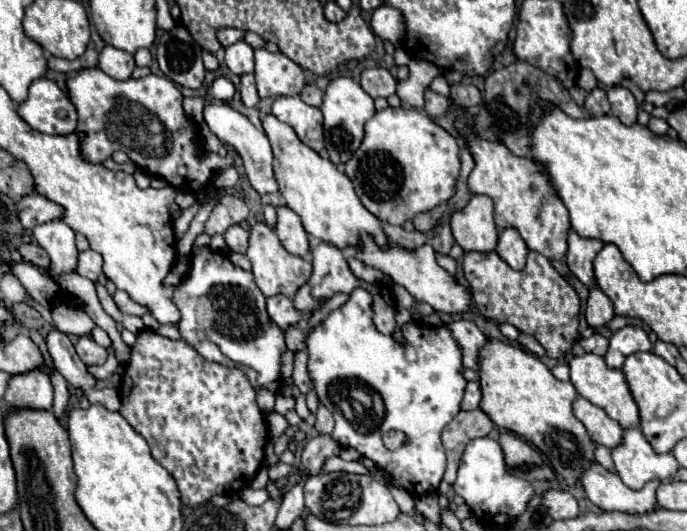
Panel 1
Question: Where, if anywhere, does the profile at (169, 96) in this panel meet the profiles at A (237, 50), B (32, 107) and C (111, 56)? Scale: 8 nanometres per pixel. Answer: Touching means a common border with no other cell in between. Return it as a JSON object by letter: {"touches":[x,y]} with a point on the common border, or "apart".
{"A":"apart","B":{"touches":[75,109]},"C":{"touches":[110,75]}}

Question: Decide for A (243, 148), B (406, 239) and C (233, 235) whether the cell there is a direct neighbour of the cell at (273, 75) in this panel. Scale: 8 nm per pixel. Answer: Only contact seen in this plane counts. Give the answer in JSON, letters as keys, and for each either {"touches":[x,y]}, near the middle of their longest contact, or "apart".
{"A":"apart","B":"apart","C":"apart"}

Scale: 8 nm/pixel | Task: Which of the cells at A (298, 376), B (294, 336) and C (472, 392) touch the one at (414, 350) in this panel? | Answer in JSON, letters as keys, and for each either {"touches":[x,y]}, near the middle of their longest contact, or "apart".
{"A":{"touches":[307,370]},"B":{"touches":[304,341]},"C":{"touches":[462,395]}}

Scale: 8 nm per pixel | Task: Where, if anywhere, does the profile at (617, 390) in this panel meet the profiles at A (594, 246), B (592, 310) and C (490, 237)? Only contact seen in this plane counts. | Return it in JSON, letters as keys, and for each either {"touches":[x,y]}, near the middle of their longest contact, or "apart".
{"A":"apart","B":"apart","C":"apart"}

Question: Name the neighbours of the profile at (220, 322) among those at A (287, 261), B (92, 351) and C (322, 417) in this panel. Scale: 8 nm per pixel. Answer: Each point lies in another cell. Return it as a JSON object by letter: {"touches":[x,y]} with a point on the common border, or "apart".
{"A":{"touches":[257,284]},"B":"apart","C":"apart"}

